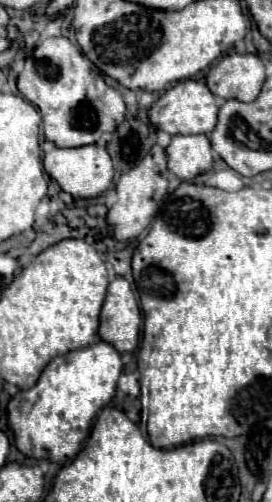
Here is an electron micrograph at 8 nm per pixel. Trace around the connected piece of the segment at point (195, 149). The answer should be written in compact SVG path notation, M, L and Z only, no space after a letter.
M174 135L168 147L170 171L182 179L192 181L196 175L212 169L214 149L208 135Z

